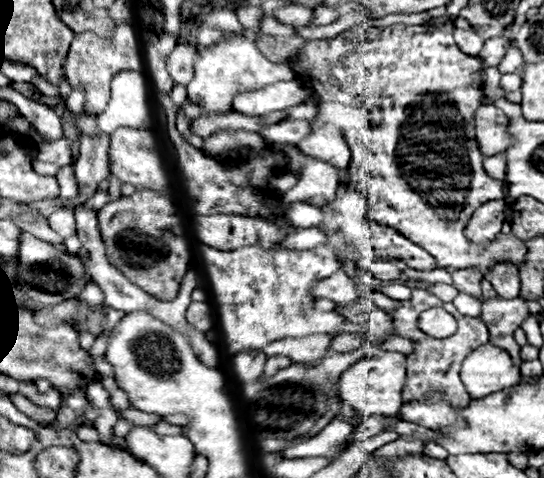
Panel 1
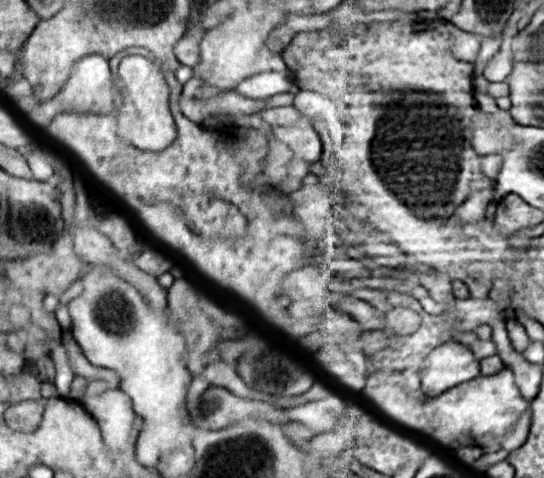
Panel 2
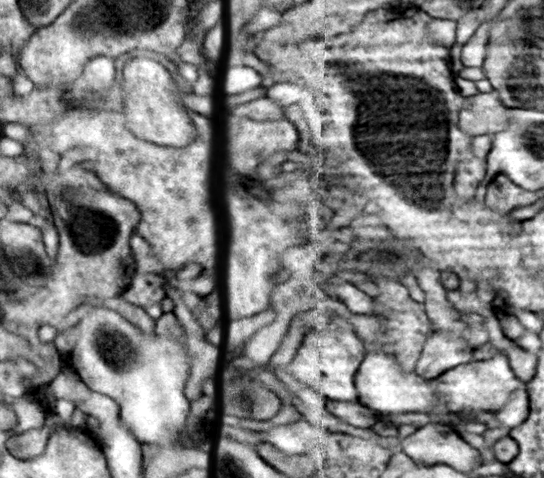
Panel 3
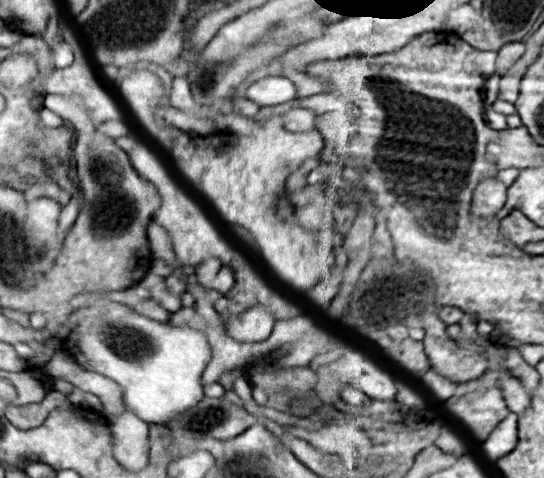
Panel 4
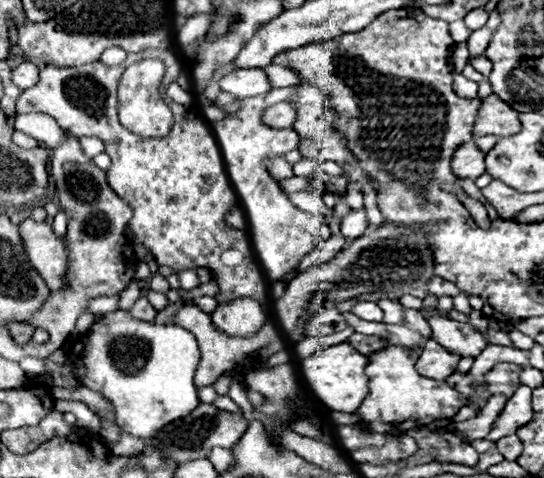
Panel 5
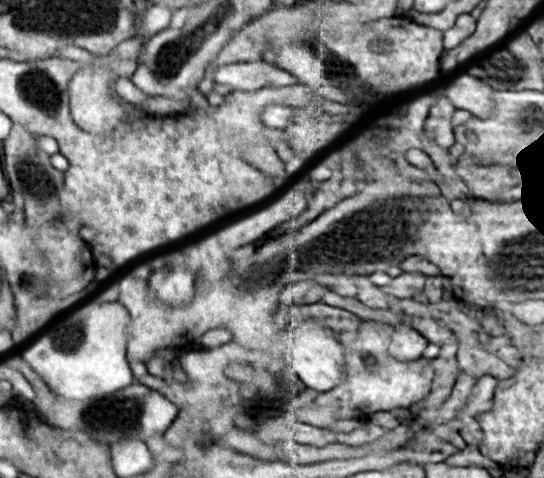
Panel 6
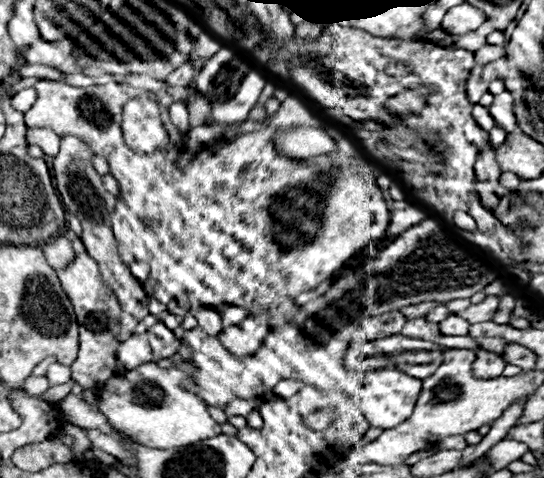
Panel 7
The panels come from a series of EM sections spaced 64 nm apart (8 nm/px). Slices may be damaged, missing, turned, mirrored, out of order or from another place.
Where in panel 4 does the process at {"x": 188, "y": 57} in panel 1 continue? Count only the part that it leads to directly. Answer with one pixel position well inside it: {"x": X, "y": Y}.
{"x": 180, "y": 68}

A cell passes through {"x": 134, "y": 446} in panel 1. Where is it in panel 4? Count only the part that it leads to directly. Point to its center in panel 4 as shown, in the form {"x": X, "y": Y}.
{"x": 132, "y": 434}

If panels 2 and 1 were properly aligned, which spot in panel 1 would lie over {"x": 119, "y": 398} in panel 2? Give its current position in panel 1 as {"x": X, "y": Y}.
{"x": 178, "y": 444}

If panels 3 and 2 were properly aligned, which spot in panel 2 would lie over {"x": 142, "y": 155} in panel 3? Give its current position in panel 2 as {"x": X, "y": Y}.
{"x": 121, "y": 161}

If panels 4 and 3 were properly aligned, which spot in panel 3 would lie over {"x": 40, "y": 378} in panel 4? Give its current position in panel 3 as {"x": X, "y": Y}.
{"x": 42, "y": 401}

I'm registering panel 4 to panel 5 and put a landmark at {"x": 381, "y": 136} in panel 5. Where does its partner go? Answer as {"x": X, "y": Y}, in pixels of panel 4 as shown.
{"x": 404, "y": 149}

